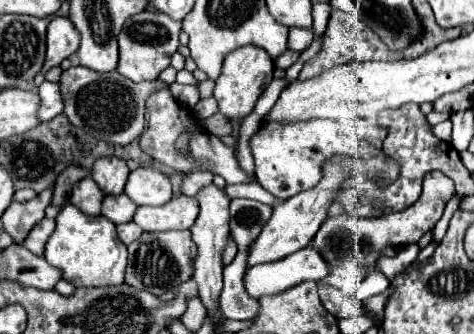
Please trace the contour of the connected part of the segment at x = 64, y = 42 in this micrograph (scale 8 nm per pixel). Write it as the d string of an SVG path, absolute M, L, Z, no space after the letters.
M55 18L47 28L47 54L41 72L34 78L36 87L45 81L45 72L53 66L59 66L65 58L77 52L79 48L79 32L67 18Z

